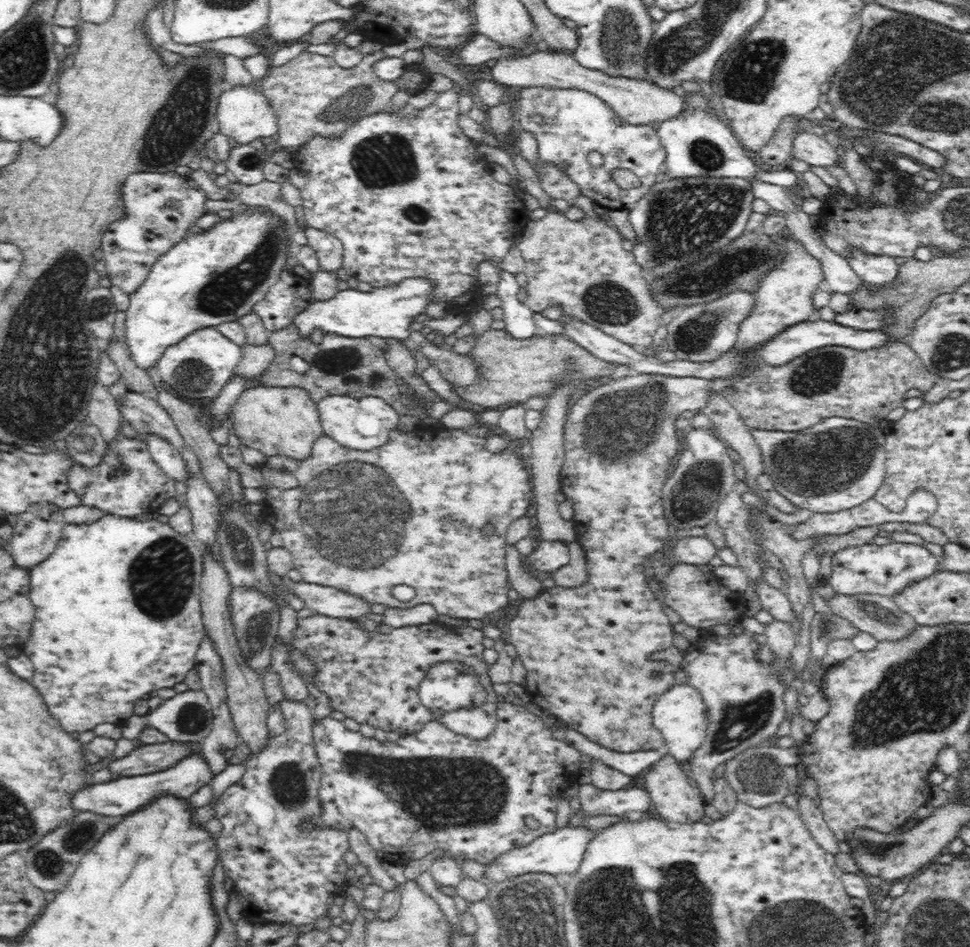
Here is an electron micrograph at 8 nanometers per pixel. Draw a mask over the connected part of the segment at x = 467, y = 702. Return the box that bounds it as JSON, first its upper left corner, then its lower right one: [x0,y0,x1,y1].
[418,661,487,714]

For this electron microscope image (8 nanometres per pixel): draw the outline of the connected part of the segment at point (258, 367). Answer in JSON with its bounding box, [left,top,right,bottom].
[233,344,275,377]

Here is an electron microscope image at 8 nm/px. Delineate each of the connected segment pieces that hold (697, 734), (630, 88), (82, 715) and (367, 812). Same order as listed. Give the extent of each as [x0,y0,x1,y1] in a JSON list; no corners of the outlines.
[[652,682,709,764],[491,50,685,125],[23,513,205,734],[301,702,580,865]]

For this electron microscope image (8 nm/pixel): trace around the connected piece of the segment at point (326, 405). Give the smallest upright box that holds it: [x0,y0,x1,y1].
[316,395,400,451]

